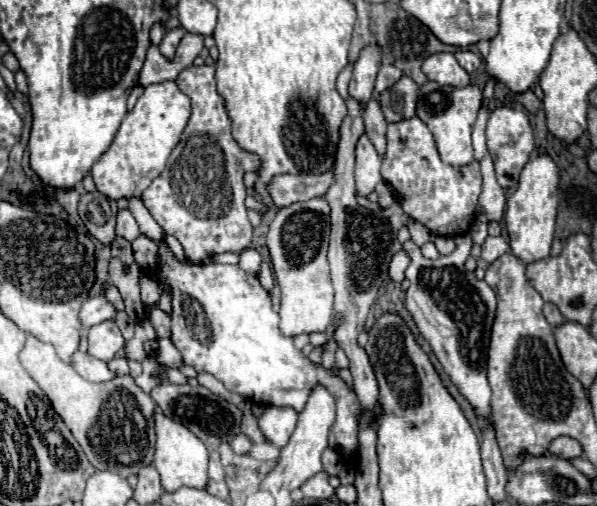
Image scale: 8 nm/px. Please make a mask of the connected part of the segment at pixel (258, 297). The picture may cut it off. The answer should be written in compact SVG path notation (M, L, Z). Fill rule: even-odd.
M158 241L158 265L152 277L160 283L162 293L172 293L172 343L182 353L184 363L196 371L206 371L226 385L226 389L260 405L286 405L300 411L314 385L324 385L336 397L336 423L332 425L330 445L342 459L354 459L358 449L360 405L340 377L330 375L320 365L312 365L292 343L278 331L278 313L274 313L268 291L256 275L242 271L238 265L212 261L212 253L202 261L178 261L164 241Z

